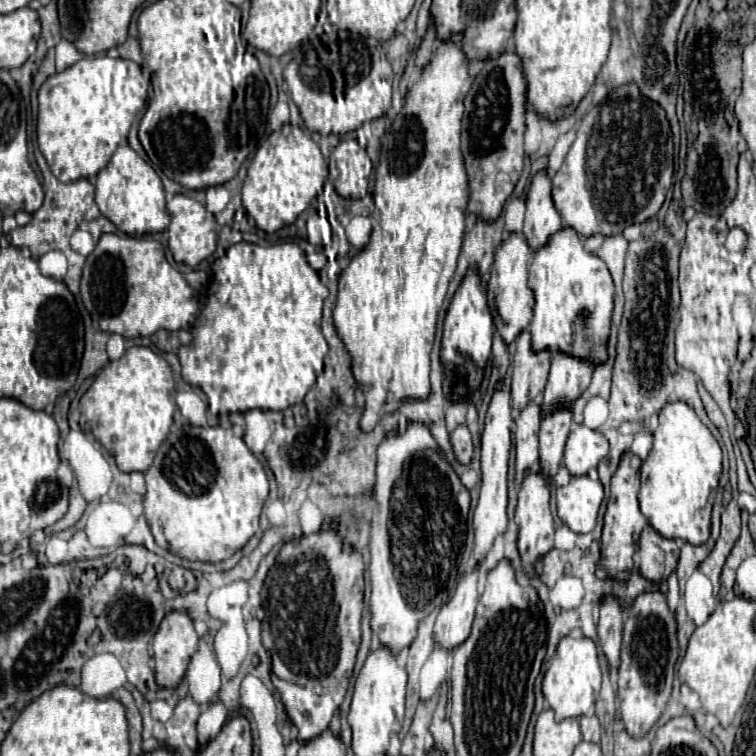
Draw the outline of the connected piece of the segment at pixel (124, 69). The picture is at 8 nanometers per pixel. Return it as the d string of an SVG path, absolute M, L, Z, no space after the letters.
M106 54L84 56L64 72L50 76L38 92L38 146L60 182L76 182L96 176L112 158L118 144L128 136L136 114L146 106L148 86L144 86L142 68L132 60L110 58Z

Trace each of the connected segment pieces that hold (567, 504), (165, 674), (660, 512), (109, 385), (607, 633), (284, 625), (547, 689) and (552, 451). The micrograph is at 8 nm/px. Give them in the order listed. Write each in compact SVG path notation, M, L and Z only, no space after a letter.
M574 476L568 486L556 490L558 518L576 534L586 534L596 526L598 510L604 498L600 480Z
M170 612L162 620L152 648L156 662L156 684L160 688L176 688L186 672L186 666L198 650L198 634L192 620L184 612Z
M672 402L660 412L654 444L640 468L640 510L664 538L702 546L710 538L710 514L722 472L722 450L696 412L684 402Z
M132 346L124 352L122 358L108 362L102 368L102 372L94 378L92 386L80 398L82 426L86 426L94 434L94 438L108 450L108 454L114 456L118 470L126 474L146 472L150 468L154 454L158 452L160 444L166 440L166 434L170 432L174 410L176 410L176 388L174 388L172 370L162 356L142 346Z
M614 596L604 598L600 606L600 620L598 620L598 642L606 656L608 668L620 666L620 644L622 644L622 622L624 610Z
M320 530L308 538L292 540L282 546L274 568L264 582L266 618L262 622L262 644L272 656L272 672L314 694L312 702L286 702L286 714L298 728L298 742L316 738L330 726L334 712L340 708L360 646L360 616L364 596L364 564L362 556L344 548L342 538L334 530Z
M564 636L564 638L558 642L556 658L552 660L550 668L548 668L546 674L544 674L542 694L544 694L546 702L550 704L550 708L554 710L558 722L560 722L560 720L566 720L566 718L578 718L578 724L580 724L579 716L590 716L590 712L592 712L592 708L594 708L598 690L600 690L600 682L602 682L602 672L600 672L600 664L598 664L596 644L594 644L590 638L584 638L584 636L576 636L576 638L574 638L574 636Z
M556 410L554 414L542 418L540 426L540 470L546 478L554 478L566 446L566 438L572 426L570 410Z

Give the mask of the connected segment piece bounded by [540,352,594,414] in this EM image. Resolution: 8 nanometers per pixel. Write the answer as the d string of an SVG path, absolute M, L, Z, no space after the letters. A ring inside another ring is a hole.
M554 354L550 376L544 388L544 400L540 404L540 414L546 414L554 402L562 402L562 406L574 406L578 396L588 388L592 378L592 364L572 358L568 354Z

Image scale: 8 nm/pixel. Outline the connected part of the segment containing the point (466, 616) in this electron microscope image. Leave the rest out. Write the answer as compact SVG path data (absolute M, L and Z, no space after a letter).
M476 566L470 574L462 576L452 600L446 606L442 606L436 618L434 642L444 650L458 648L470 636L474 608L478 602L478 594L476 594L478 568L480 566Z

